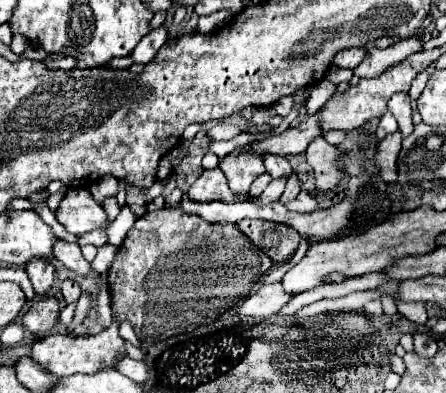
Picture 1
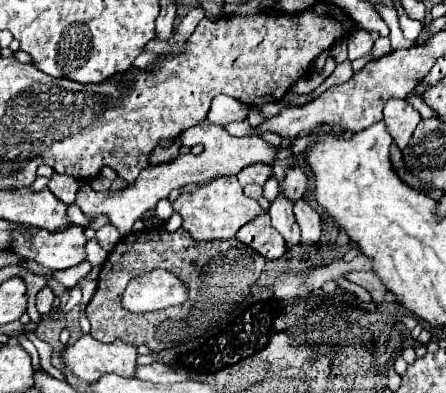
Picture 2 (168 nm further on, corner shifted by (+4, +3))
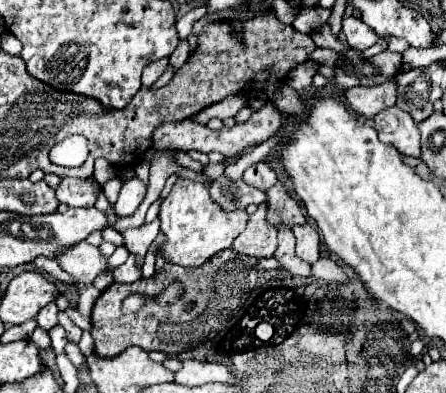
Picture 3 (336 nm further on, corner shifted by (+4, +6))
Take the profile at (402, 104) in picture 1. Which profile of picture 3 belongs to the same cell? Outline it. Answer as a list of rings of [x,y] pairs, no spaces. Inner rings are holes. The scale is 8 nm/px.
[[[391,106],[381,110],[375,120],[375,130],[379,132],[379,140],[393,144],[401,154],[405,156],[417,156],[419,158],[419,130],[405,110],[399,106]]]

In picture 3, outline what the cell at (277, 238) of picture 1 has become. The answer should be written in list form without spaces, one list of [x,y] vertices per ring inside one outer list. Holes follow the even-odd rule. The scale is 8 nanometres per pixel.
[[[259,204],[257,212],[249,216],[249,224],[245,232],[241,232],[235,242],[233,250],[239,254],[247,254],[253,258],[269,258],[277,250],[277,228],[267,222],[267,204]]]

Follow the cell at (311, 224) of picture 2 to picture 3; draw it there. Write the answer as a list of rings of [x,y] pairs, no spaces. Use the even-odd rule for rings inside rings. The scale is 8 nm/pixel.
[[[305,222],[301,226],[293,226],[291,228],[295,238],[297,238],[297,248],[295,248],[295,254],[305,260],[305,262],[317,262],[319,258],[319,234],[315,232],[315,228]]]

